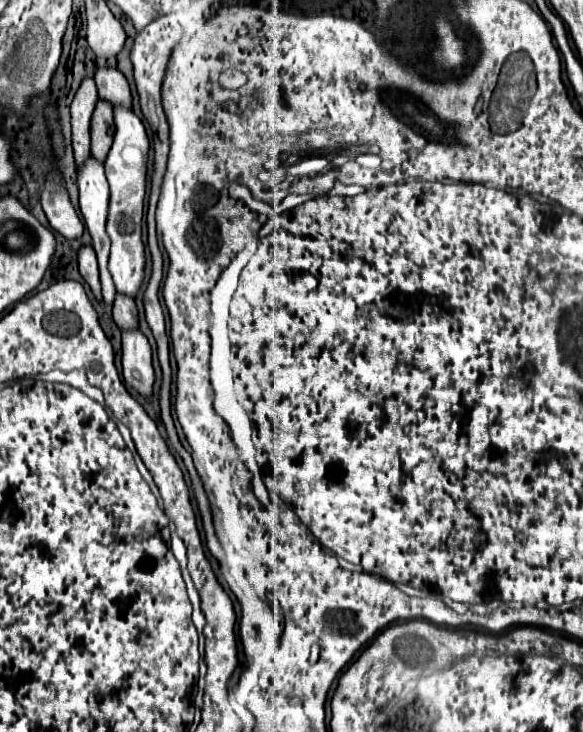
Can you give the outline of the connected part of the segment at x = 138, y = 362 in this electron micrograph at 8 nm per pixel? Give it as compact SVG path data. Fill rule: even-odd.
M121 330L123 338L123 378L137 392L151 396L155 372L151 366L151 346L141 330Z

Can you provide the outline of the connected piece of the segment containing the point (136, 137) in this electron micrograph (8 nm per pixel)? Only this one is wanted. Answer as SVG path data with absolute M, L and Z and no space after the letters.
M125 106L113 108L115 136L113 146L105 160L105 174L111 188L109 214L107 214L107 234L111 238L109 272L117 290L127 296L135 296L145 270L145 248L141 242L141 222L143 222L143 198L145 198L145 176L147 176L147 152L149 140L143 122Z

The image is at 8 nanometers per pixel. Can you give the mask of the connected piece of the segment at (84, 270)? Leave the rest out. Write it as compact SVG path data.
M83 244L77 252L77 260L79 260L79 272L83 276L83 280L91 286L93 294L97 300L101 300L101 284L99 284L99 270L97 270L97 258L95 258L95 250L91 248L91 244Z

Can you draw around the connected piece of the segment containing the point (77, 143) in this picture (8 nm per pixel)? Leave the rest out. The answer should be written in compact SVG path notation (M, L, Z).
M83 78L79 90L75 92L75 98L71 102L71 128L73 128L73 150L75 150L75 162L77 168L83 164L83 160L89 158L89 120L95 110L95 102L99 100L97 88L93 78Z

